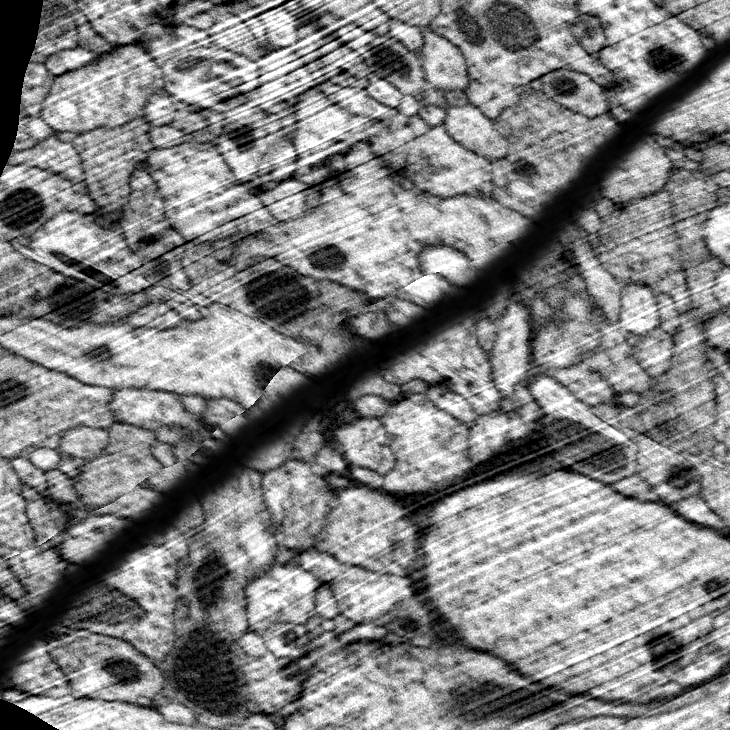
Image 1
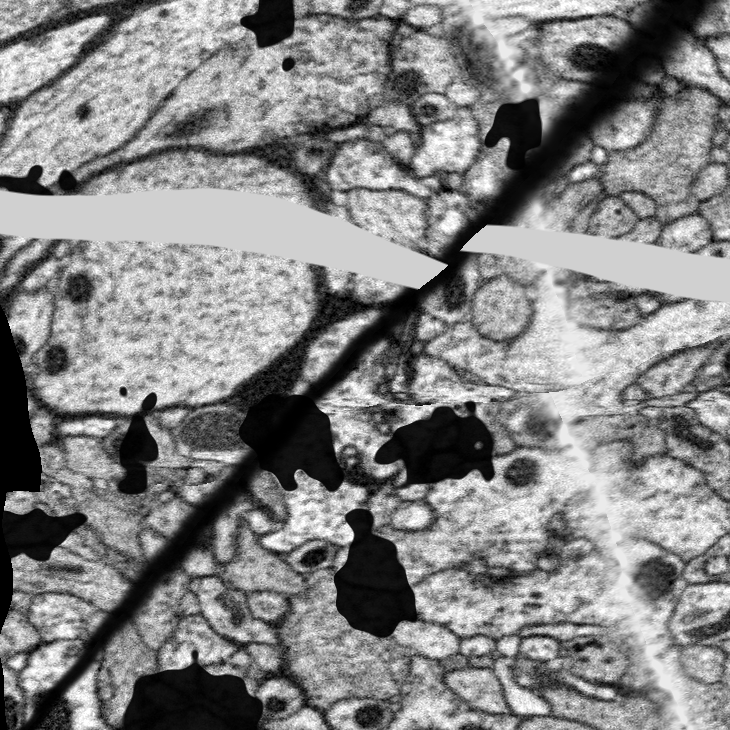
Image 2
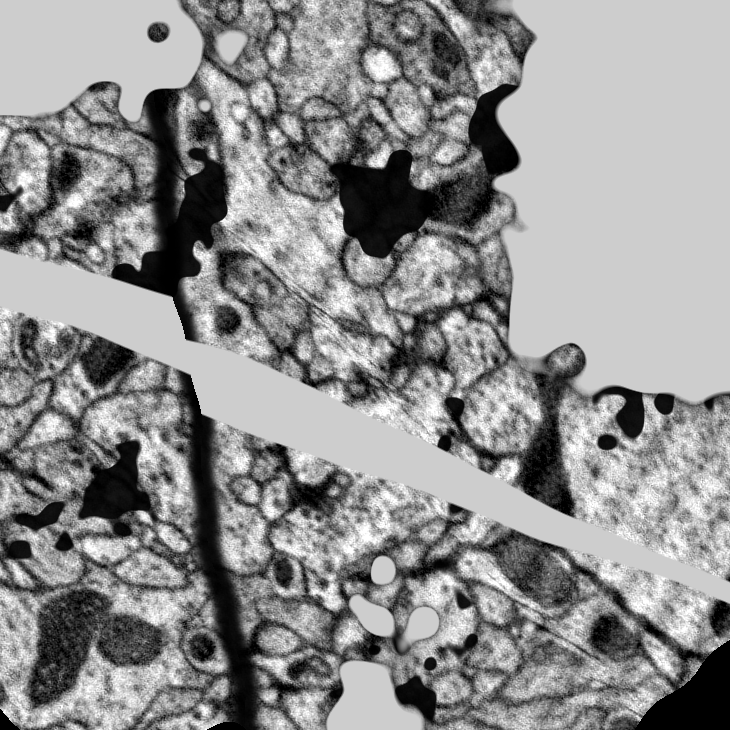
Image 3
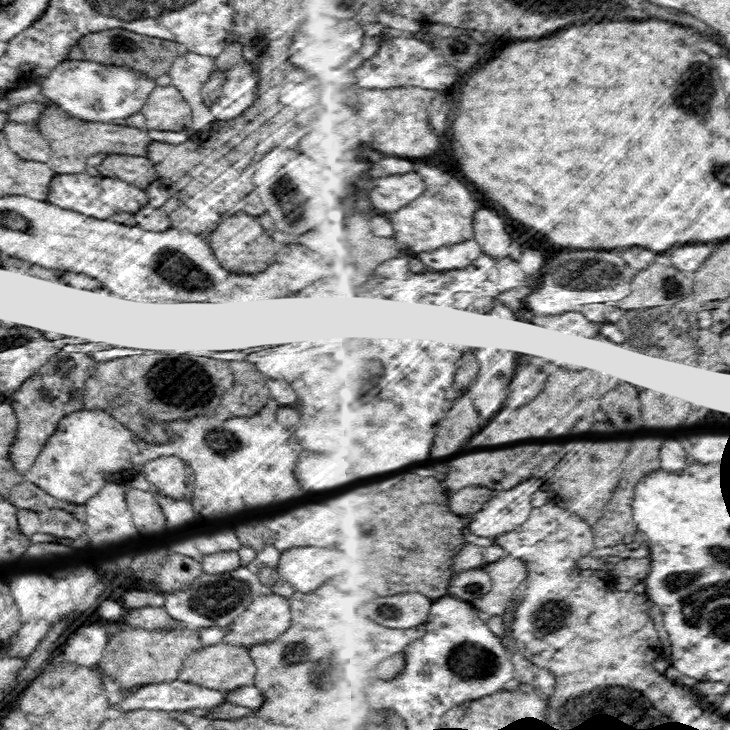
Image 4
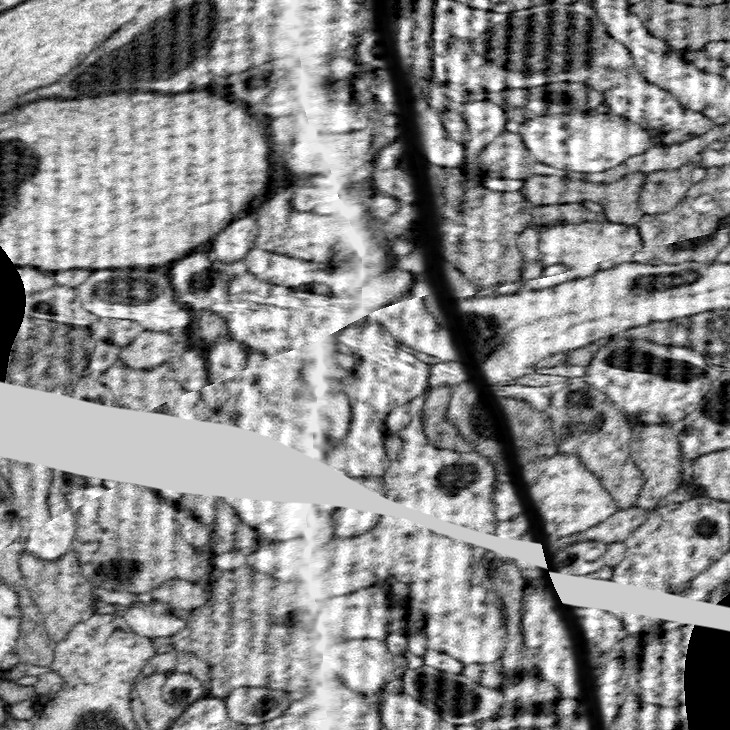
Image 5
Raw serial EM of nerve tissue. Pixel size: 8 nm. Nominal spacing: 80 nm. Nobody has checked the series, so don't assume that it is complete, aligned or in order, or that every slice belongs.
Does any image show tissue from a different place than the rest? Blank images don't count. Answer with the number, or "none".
none

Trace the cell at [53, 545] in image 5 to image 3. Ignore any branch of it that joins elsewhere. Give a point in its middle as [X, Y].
[452, 689]

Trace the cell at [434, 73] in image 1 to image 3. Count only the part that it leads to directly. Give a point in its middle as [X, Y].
[144, 568]

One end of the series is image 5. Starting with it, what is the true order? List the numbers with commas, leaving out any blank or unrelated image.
5, 4, 1, 2, 3

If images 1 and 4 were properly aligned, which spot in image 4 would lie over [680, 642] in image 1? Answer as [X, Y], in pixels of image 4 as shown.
[711, 99]

